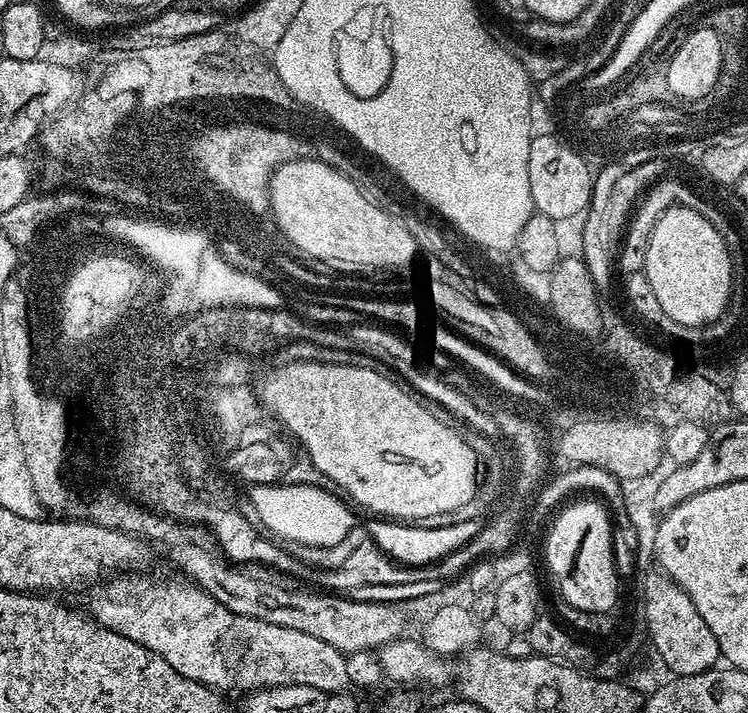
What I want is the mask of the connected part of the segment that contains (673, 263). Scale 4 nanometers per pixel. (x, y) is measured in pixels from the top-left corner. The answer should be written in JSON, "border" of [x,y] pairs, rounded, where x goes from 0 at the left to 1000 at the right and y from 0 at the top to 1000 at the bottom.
{"border":[[[904,290],[890,295],[868,330],[860,379],[870,387],[880,425],[904,449],[936,453],[949,449],[968,426],[973,408],[973,365],[963,344],[960,324],[928,293]]]}

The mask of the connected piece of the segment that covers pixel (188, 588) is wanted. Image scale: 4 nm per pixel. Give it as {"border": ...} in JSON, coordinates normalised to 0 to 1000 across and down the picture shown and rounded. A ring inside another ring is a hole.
{"border":[[[178,799],[170,805],[151,806],[138,822],[124,823],[116,857],[136,878],[195,906],[227,928],[238,945],[285,968],[317,965],[321,973],[330,973],[344,965],[372,962],[420,962],[443,973],[467,964],[468,955],[463,945],[465,920],[441,906],[441,900],[430,900],[430,895],[420,895],[420,889],[409,889],[404,884],[388,884],[382,878],[366,878],[345,867],[313,861],[261,818],[207,813],[203,808],[193,806],[198,805]]]}

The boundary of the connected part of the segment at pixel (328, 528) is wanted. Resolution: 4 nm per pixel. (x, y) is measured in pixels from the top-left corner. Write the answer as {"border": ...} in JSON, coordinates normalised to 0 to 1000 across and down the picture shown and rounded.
{"border":[[[380,677],[340,679],[329,690],[329,700],[340,710],[340,715],[345,715],[348,735],[358,739],[357,745],[365,753],[376,759],[386,757],[390,763],[406,763],[408,770],[440,769],[457,760],[457,755],[477,739],[475,721],[459,707],[461,703],[448,689],[437,690],[417,679]]]}

